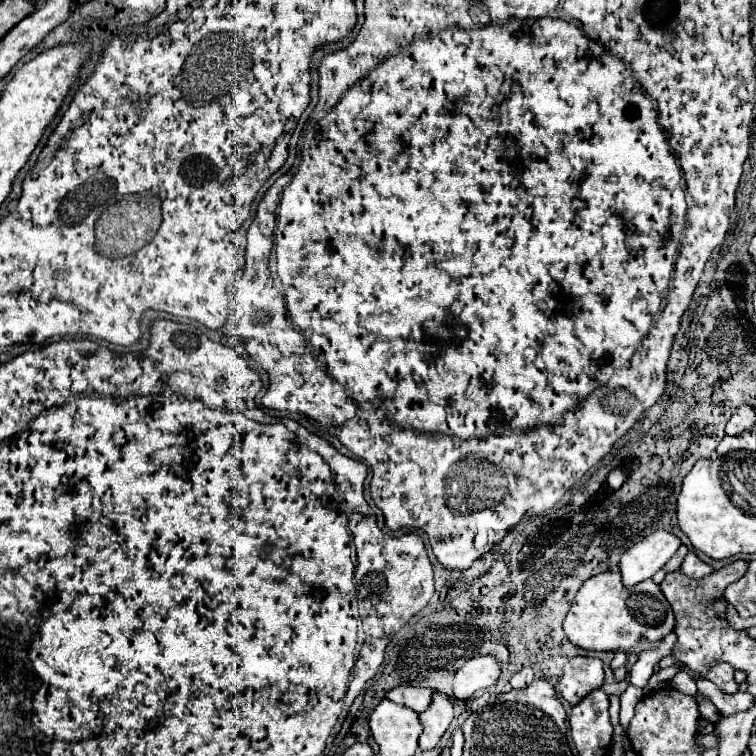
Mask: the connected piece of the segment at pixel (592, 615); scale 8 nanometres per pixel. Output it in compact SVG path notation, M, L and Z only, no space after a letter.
M602 572L586 580L564 620L564 632L574 646L602 652L630 652L642 640L660 642L672 630L674 612L660 586L654 580L644 580L632 588L626 588L620 572Z

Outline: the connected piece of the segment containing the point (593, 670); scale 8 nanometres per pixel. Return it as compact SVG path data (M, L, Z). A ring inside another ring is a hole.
M576 656L564 666L564 674L558 684L558 692L572 706L578 704L588 692L598 690L604 684L604 670L600 658Z

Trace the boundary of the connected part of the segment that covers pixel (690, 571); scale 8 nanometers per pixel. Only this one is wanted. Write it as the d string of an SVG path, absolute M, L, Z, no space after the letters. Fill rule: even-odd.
M688 552L684 562L682 562L682 568L680 568L688 578L706 578L714 572L714 568L706 562L702 562L694 552Z

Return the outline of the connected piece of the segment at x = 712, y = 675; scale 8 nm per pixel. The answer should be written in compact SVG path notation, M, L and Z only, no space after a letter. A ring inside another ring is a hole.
M720 662L720 664L712 666L712 668L708 670L706 678L708 678L710 682L714 682L722 692L728 692L728 694L730 694L730 692L736 692L736 690L738 690L738 684L734 682L734 668L732 668L730 664Z

